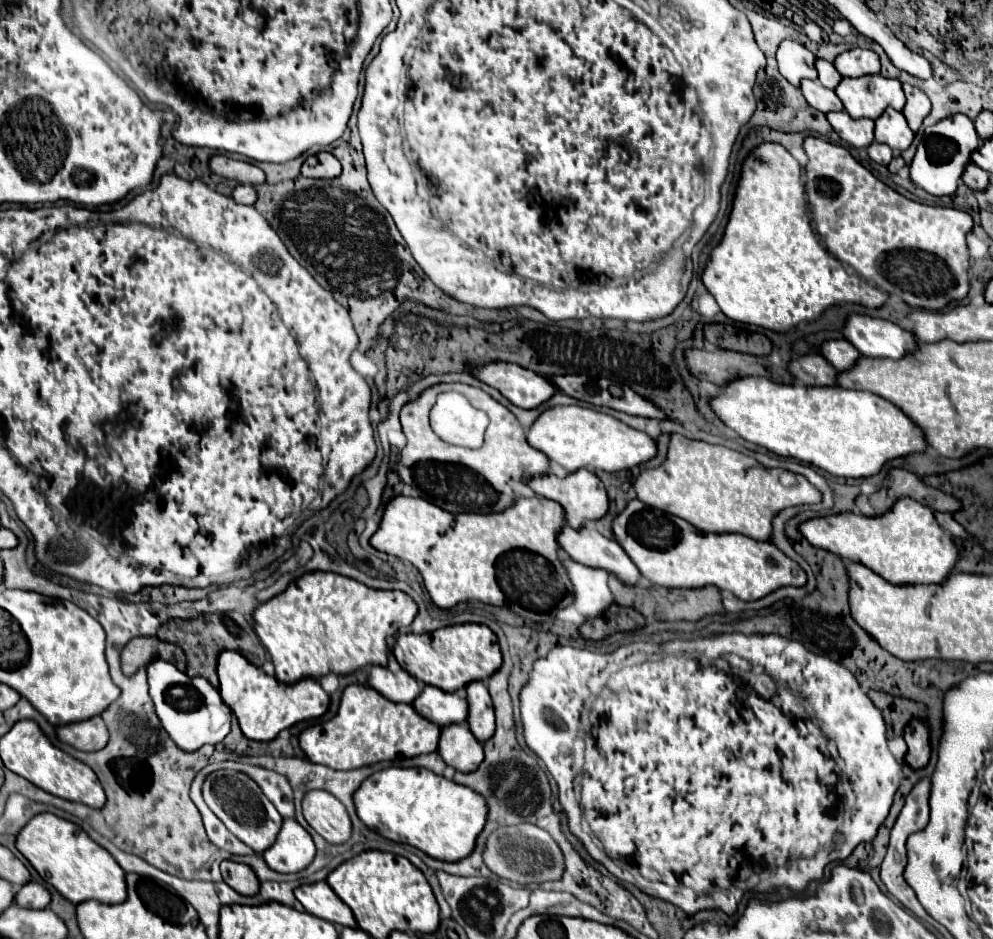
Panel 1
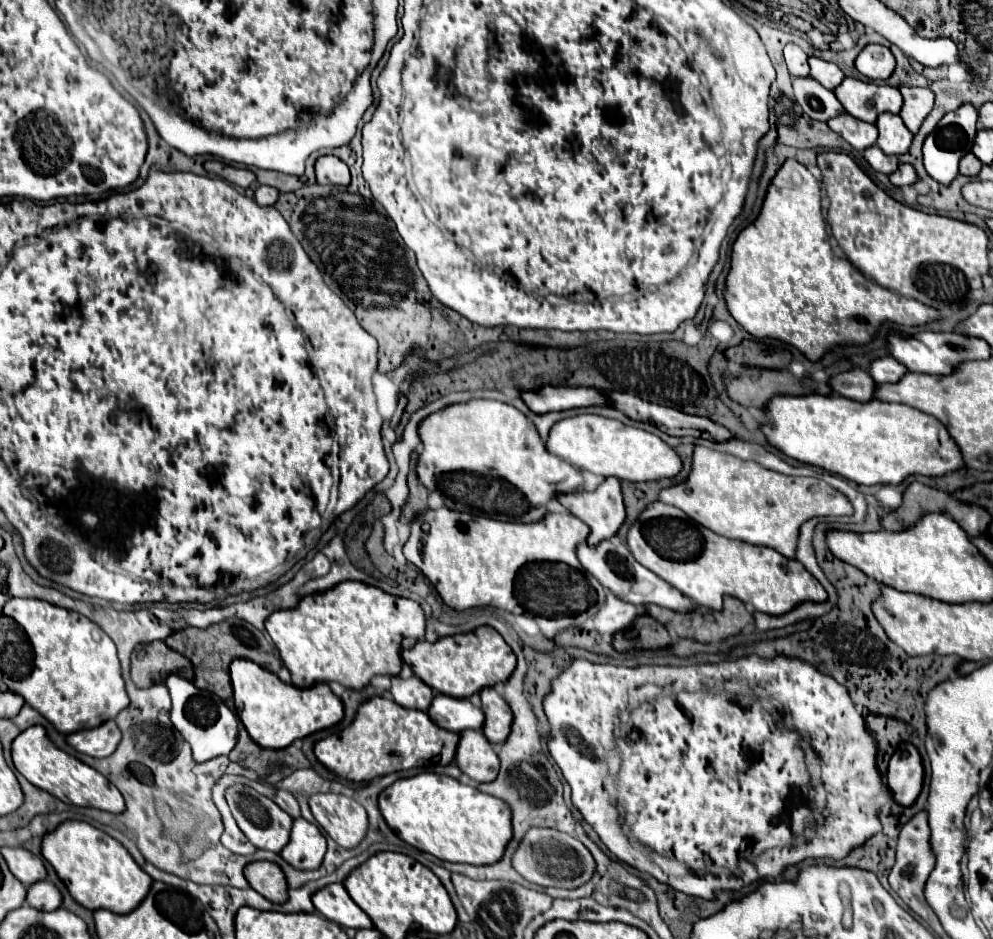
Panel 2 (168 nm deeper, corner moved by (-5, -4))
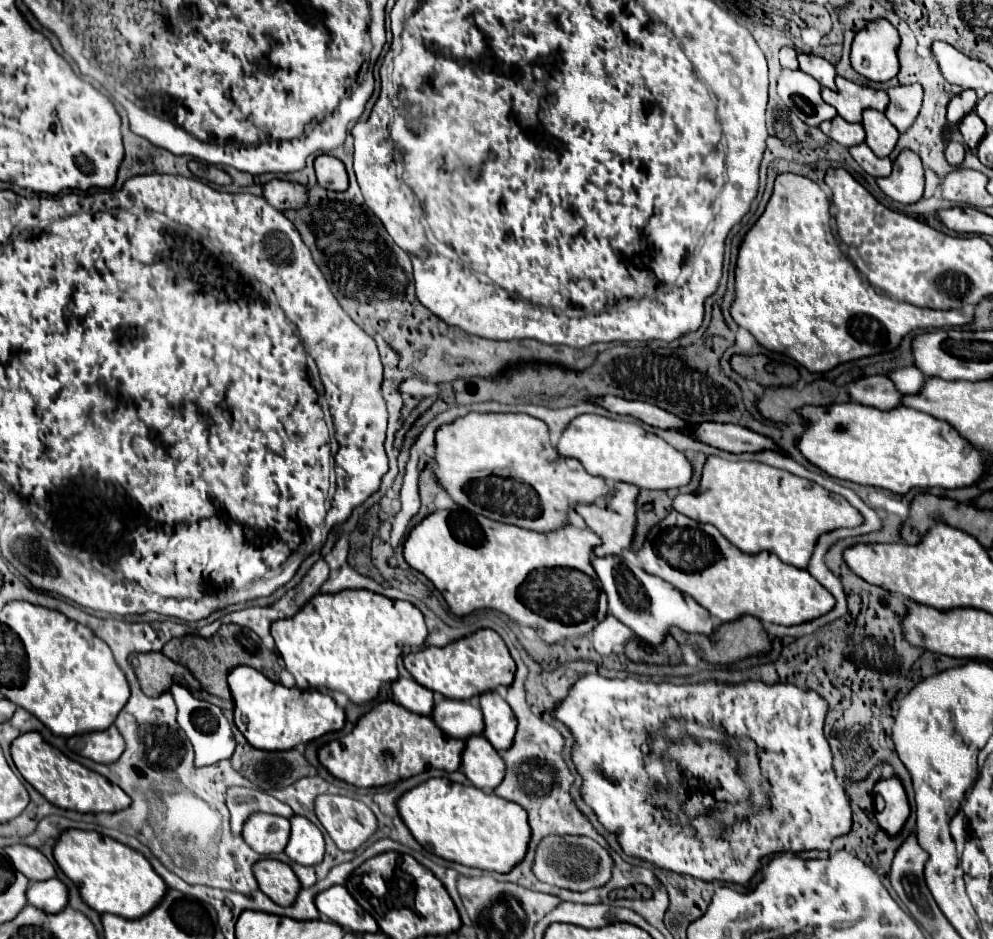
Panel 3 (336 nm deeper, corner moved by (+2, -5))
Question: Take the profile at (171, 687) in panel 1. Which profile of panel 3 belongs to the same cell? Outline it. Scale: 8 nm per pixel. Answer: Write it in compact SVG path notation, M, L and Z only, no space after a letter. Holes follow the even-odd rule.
M172 684L170 688L170 694L176 702L176 708L178 708L178 726L186 732L192 748L194 748L194 764L196 766L208 766L208 764L214 764L218 760L224 760L224 758L230 758L234 748L236 748L236 742L234 742L234 734L232 734L232 728L230 728L230 722L224 718L222 710L206 700L198 700L194 698L184 686L180 684Z

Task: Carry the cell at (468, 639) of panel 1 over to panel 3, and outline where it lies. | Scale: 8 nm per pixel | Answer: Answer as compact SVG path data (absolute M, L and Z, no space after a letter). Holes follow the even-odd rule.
M478 630L442 648L422 648L404 656L404 666L418 684L454 700L470 700L472 696L496 690L498 686L510 686L516 672L516 664L504 640L494 630Z

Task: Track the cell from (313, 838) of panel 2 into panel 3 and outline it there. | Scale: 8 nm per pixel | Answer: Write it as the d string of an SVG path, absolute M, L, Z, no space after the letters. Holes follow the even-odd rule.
M292 816L290 824L292 832L284 848L286 856L302 866L316 866L318 862L322 862L324 856L322 832L308 818L302 816Z

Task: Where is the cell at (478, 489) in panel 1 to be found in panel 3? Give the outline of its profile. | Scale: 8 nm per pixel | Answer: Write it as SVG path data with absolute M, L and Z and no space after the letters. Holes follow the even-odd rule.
M470 412L456 418L454 422L442 424L434 436L434 476L438 484L450 494L450 498L466 508L468 512L486 516L496 522L514 524L534 532L550 532L566 524L566 512L574 504L597 504L606 506L611 492L604 480L592 476L574 458L558 456L556 448L550 444L548 428L542 420L528 414L504 414L504 412Z

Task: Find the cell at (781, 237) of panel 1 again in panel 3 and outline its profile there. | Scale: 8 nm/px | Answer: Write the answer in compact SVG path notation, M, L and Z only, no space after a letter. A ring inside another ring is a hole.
M786 172L776 178L772 198L758 218L758 222L746 232L736 260L736 300L730 308L734 322L746 328L764 348L780 352L796 360L810 372L828 372L834 366L864 356L872 356L884 350L898 348L902 336L916 328L946 328L962 326L972 318L958 314L956 310L928 310L908 302L892 300L878 294L868 280L862 280L858 270L838 248L838 242L830 234L828 198L822 188L810 178Z

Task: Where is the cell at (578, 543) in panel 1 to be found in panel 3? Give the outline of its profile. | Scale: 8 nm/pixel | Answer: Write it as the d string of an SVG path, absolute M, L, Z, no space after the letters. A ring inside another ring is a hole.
M604 556L604 558L592 558L592 568L598 574L602 588L608 596L610 612L628 628L632 628L632 632L642 640L650 644L660 644L662 636L668 632L670 626L678 626L684 632L696 632L696 634L710 634L714 630L712 616L694 598L684 596L670 582L644 572L634 562L628 562L622 556Z

